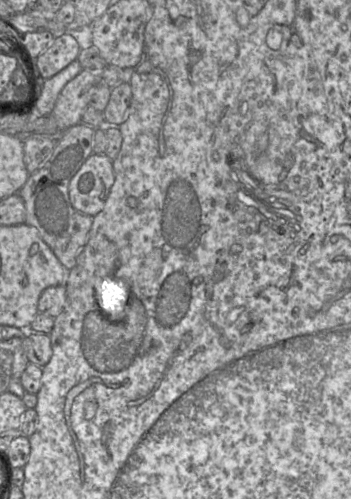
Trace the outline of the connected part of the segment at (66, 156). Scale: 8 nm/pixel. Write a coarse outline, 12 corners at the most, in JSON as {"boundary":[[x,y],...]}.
{"boundary":[[95,130],[62,132],[18,193],[25,224],[68,270],[92,217],[71,205],[72,177],[93,154]]}

